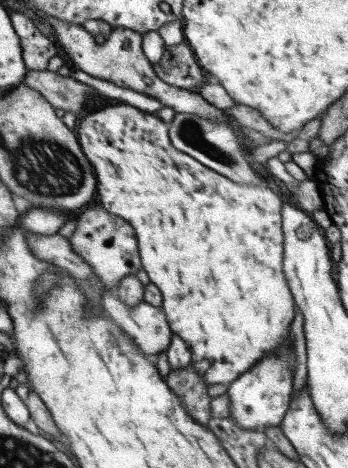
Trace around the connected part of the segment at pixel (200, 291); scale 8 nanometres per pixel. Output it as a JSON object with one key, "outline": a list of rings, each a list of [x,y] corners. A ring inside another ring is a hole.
{"outline":[[[118,104],[94,110],[79,121],[76,127],[76,140],[82,153],[86,155],[88,164],[92,165],[95,175],[96,195],[101,207],[108,213],[121,217],[132,226],[137,239],[138,256],[141,268],[144,269],[149,281],[161,293],[161,308],[168,322],[170,331],[182,338],[190,350],[190,366],[203,377],[206,385],[229,384],[241,373],[255,365],[264,356],[273,354],[276,350],[286,350],[293,355],[292,338],[288,325],[294,317],[294,303],[289,292],[287,281],[282,271],[283,230],[281,225],[281,199],[271,184],[252,186],[240,185],[227,177],[212,171],[192,159],[184,152],[170,145],[167,135],[167,124],[155,114],[143,112],[128,104]]]}

